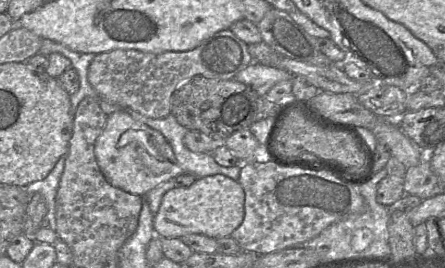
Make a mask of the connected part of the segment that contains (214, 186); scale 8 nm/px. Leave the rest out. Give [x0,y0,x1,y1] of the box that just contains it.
[153,175,245,239]

